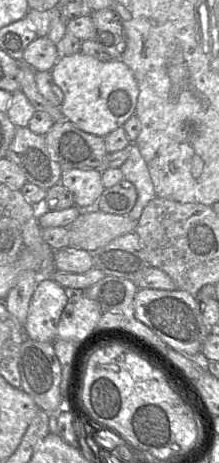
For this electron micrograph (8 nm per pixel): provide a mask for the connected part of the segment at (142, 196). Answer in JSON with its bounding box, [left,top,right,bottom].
[120,143,156,221]

